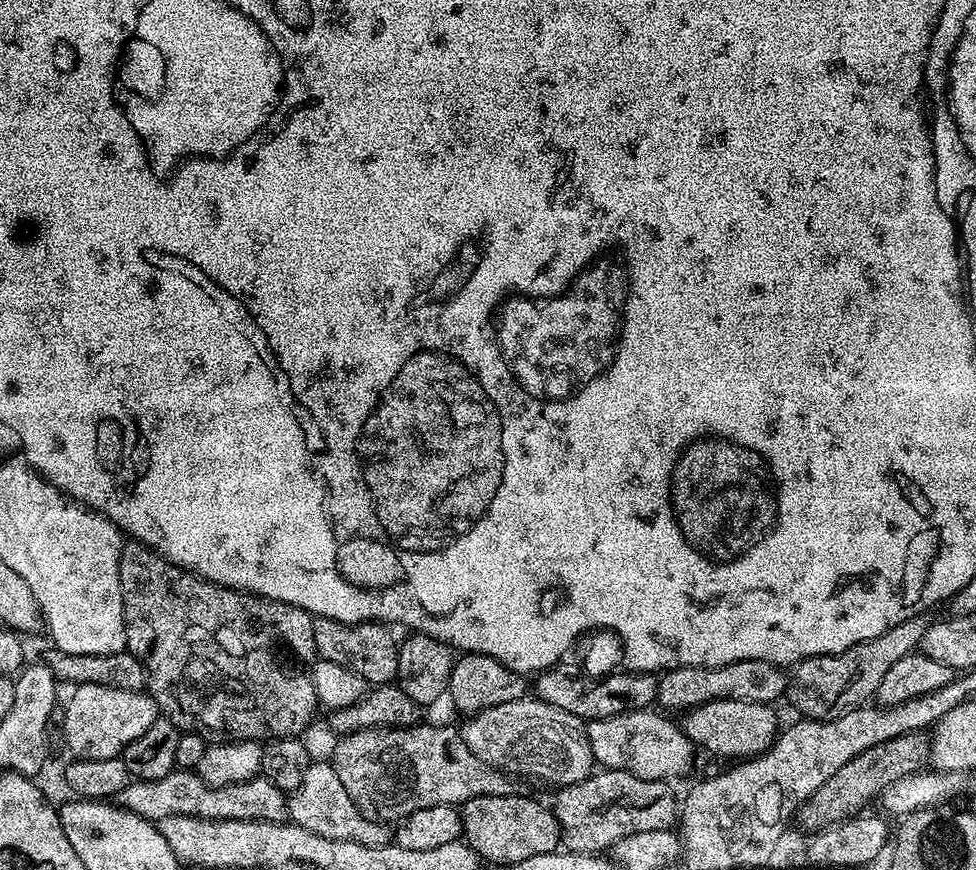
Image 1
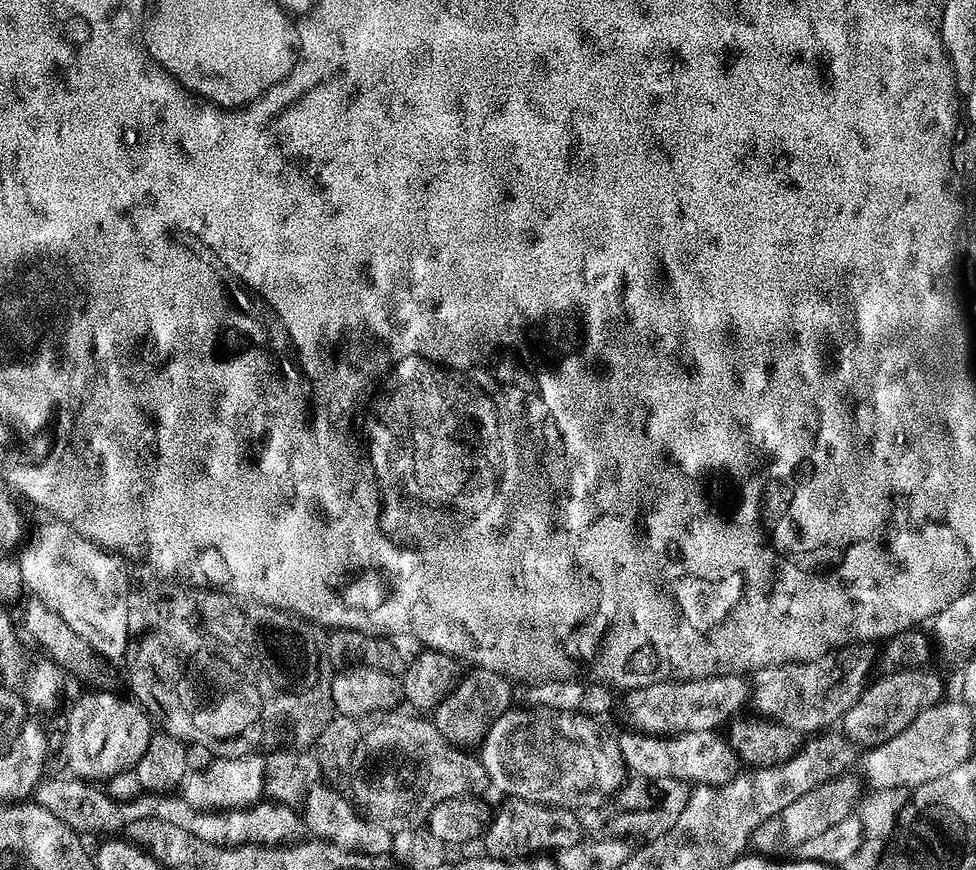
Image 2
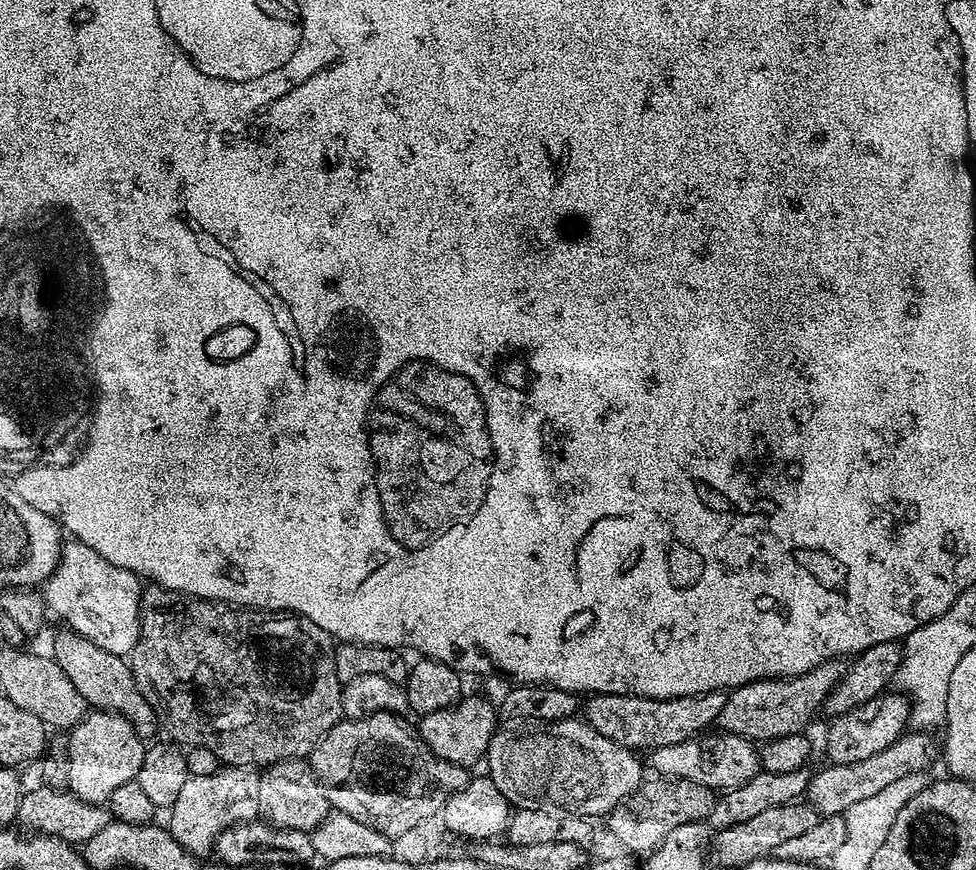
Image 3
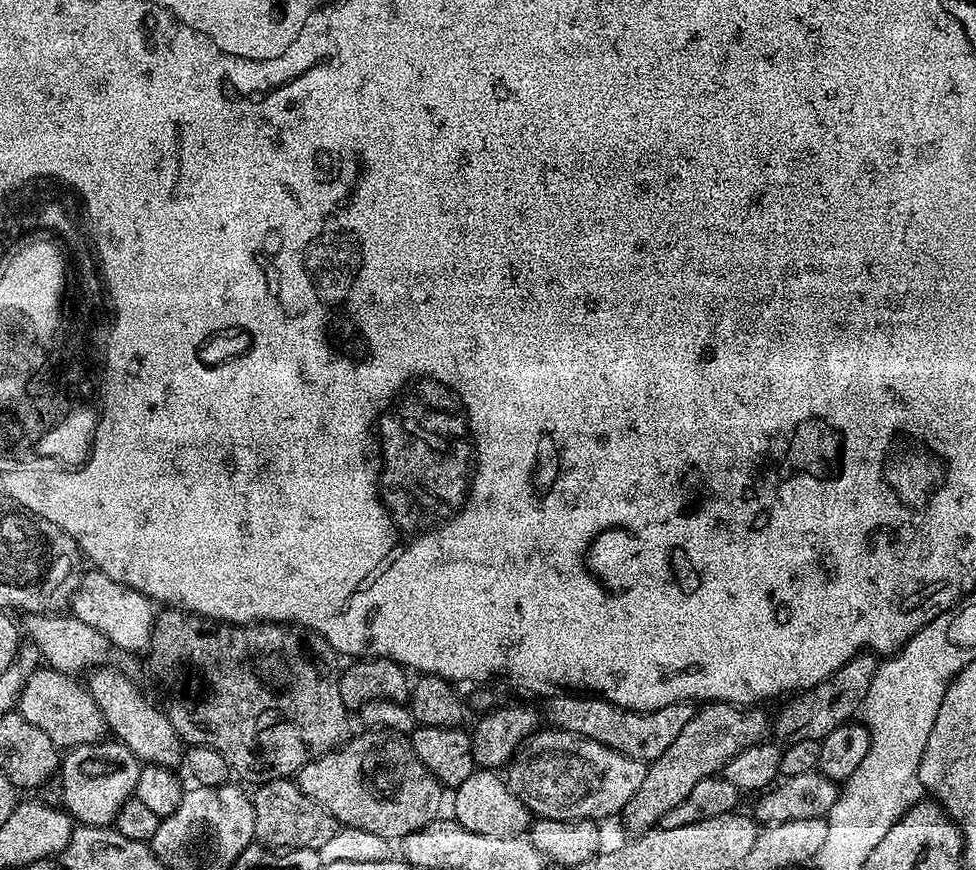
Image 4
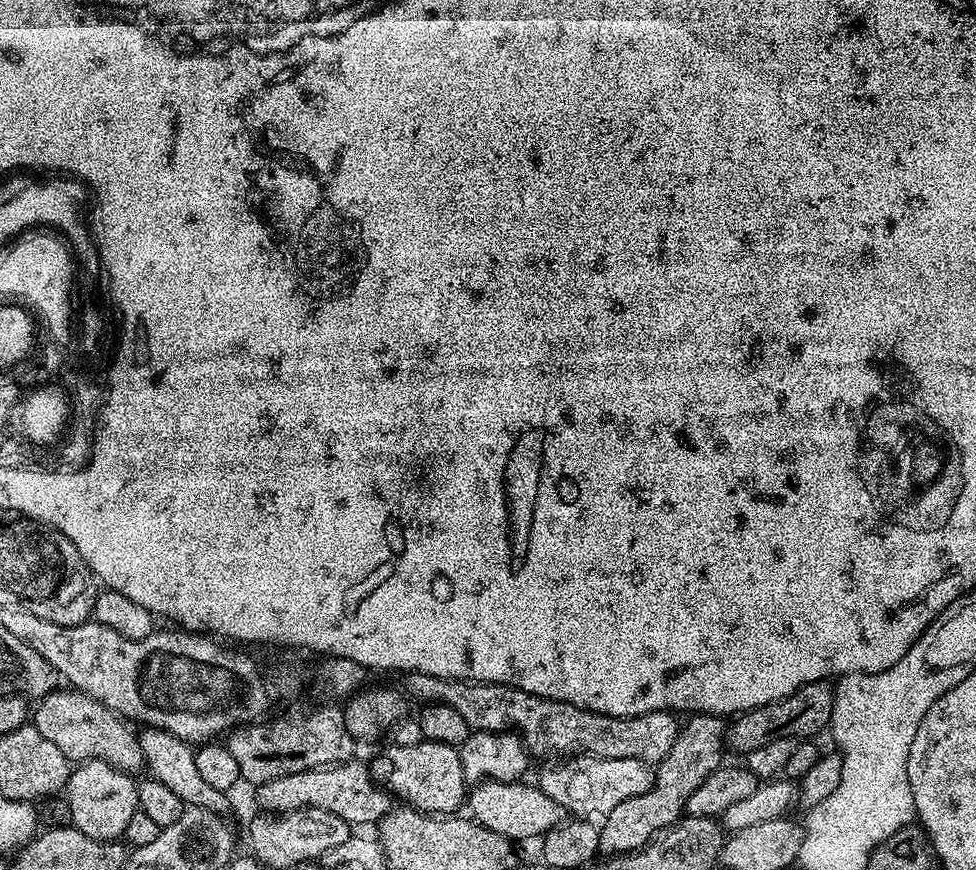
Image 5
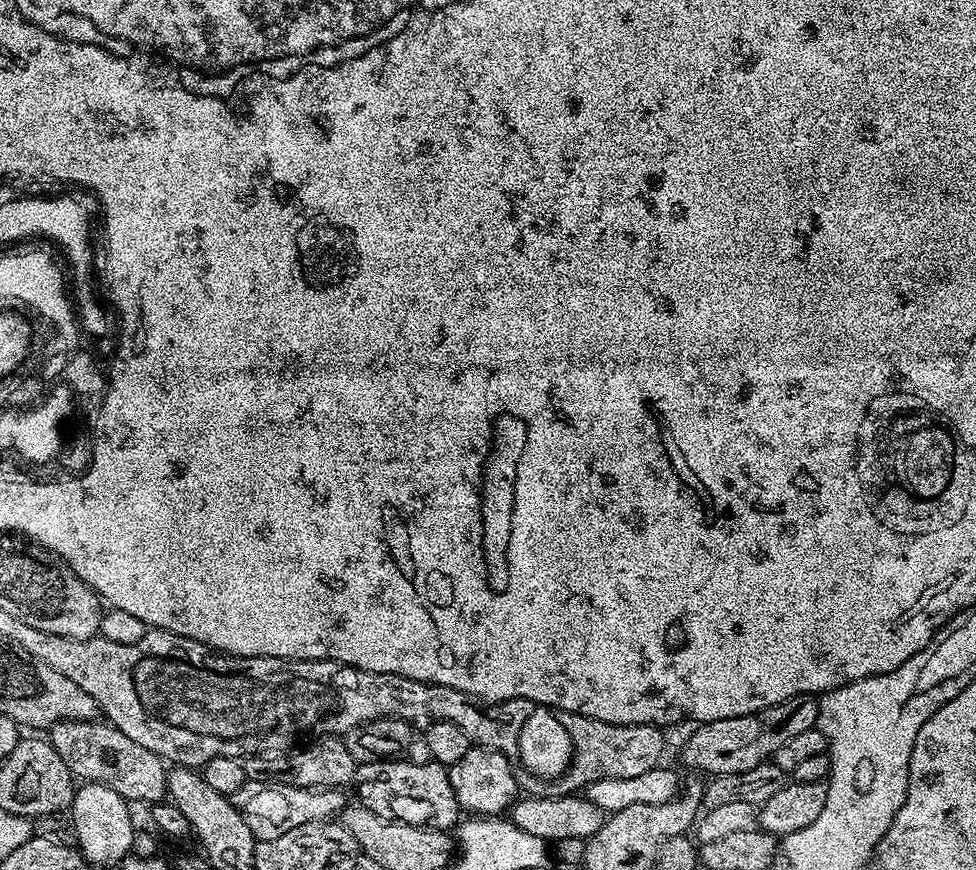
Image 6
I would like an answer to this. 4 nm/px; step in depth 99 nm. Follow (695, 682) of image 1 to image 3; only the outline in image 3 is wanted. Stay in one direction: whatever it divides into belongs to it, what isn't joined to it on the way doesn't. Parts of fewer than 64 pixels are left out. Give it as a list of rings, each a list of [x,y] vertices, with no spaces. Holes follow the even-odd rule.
[[[723,691],[703,692],[693,696],[679,696],[655,700],[645,696],[619,696],[609,692],[592,694],[583,701],[583,719],[602,738],[618,742],[618,746],[633,750],[651,750],[662,746],[674,746],[687,740],[699,737],[701,733],[717,723],[722,714],[726,696]]]

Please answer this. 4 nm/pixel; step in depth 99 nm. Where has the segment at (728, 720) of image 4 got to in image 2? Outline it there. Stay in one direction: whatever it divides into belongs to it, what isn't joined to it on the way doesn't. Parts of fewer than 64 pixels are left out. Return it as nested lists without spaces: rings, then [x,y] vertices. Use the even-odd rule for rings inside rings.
[[[861,642],[829,652],[817,660],[760,668],[754,673],[750,700],[753,705],[756,703],[755,711],[767,719],[777,720],[782,726],[790,726],[790,730],[798,730],[802,734],[820,734],[839,725],[846,710],[858,702],[870,683],[876,660],[878,664],[877,645]]]

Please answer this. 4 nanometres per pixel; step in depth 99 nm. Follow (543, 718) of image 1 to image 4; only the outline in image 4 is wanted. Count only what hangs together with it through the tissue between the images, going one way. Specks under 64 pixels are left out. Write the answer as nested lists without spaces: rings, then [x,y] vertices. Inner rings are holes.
[[[548,730],[552,732],[533,731],[532,735],[512,753],[512,759],[506,765],[506,779],[508,788],[519,800],[527,806],[529,812],[536,818],[554,818],[555,820],[594,820],[603,821],[603,816],[612,816],[623,813],[626,802],[630,798],[634,798],[634,790],[638,790],[638,786],[642,786],[642,778],[646,778],[645,761],[635,760],[626,754],[622,754],[618,750],[610,750],[610,746],[602,746],[598,742],[594,742],[590,738],[579,735],[575,732],[565,732],[563,730]]]

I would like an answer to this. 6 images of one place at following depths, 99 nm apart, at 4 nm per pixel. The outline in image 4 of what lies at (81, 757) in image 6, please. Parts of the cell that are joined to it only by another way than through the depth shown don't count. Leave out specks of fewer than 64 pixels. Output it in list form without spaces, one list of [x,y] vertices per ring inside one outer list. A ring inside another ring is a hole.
[[[41,666],[30,678],[30,682],[26,682],[20,695],[18,705],[20,716],[26,718],[26,722],[31,722],[33,726],[38,726],[38,730],[42,730],[42,734],[46,734],[46,738],[50,738],[50,742],[54,742],[57,749],[60,750],[77,748],[80,744],[98,744],[106,736],[104,715],[102,710],[98,710],[98,702],[94,702],[94,698],[88,693],[87,687],[81,681],[79,684],[76,680],[79,679],[75,675]]]

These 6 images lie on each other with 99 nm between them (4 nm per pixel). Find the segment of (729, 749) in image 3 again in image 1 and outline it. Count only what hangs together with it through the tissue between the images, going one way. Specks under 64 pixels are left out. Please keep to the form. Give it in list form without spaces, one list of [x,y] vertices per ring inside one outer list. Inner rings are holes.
[[[656,710],[627,712],[610,718],[587,721],[586,731],[592,759],[601,769],[628,772],[643,780],[673,782],[692,768],[694,745],[681,725]]]

